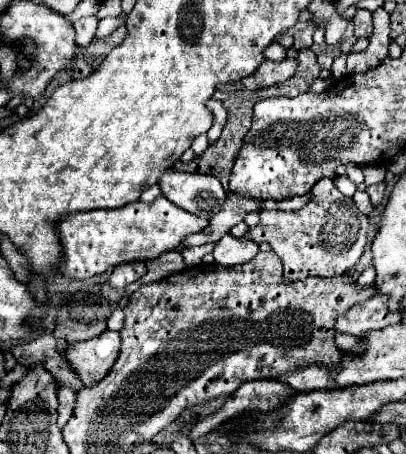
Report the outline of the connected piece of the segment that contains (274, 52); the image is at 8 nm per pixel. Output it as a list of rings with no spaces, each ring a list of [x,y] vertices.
[[[272,43],[272,45],[264,51],[264,57],[266,57],[266,59],[280,61],[280,59],[286,59],[286,53],[288,53],[288,49],[286,49],[286,47],[282,47],[280,43]]]

